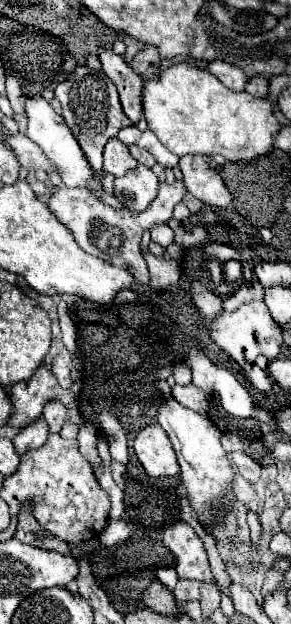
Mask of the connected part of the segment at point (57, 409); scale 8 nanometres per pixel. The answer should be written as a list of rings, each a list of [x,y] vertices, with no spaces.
[[[59,400],[47,402],[45,408],[43,408],[43,416],[45,416],[51,432],[59,432],[65,422],[73,422],[73,424],[79,424],[81,422],[79,412],[75,408],[63,406]]]

